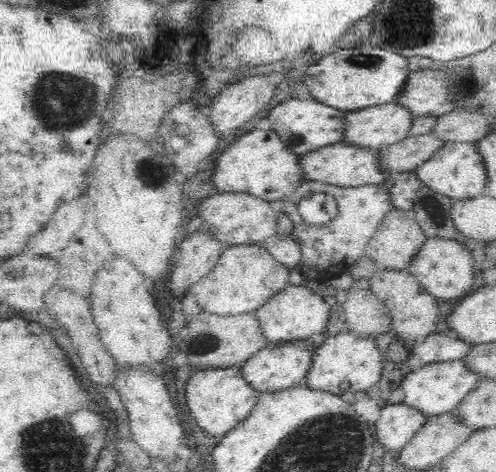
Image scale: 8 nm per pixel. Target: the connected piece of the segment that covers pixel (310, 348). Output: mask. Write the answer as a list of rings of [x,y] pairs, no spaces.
[[[312,338],[294,339],[282,342],[270,342],[268,348],[263,348],[241,366],[244,377],[259,388],[260,391],[281,391],[290,387],[300,387],[306,383],[308,373],[317,349],[317,343]]]

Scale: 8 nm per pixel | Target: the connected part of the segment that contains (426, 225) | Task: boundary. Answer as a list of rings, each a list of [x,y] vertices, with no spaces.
[[[422,179],[419,182],[420,186],[414,193],[412,213],[426,236],[468,244],[466,236],[458,231],[452,220],[455,199],[424,184]]]

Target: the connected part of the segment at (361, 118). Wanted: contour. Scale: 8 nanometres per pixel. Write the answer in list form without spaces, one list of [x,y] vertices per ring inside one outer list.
[[[398,100],[359,111],[348,111],[344,141],[383,149],[408,138],[415,127],[416,117],[411,108]]]

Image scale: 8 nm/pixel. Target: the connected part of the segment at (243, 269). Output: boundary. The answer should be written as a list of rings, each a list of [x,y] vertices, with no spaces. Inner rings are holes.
[[[259,243],[229,245],[216,266],[187,288],[199,310],[212,314],[240,314],[264,306],[281,288],[297,278],[291,269],[280,264],[270,251]]]

